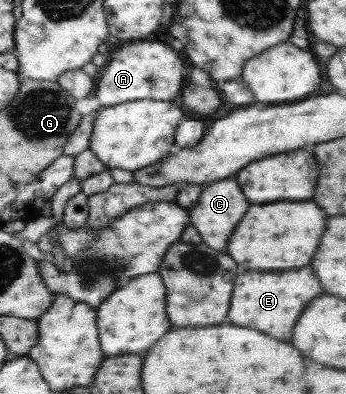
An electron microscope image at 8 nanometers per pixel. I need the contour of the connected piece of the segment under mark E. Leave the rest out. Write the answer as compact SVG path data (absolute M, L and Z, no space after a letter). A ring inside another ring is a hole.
M301 266L297 270L285 270L279 274L265 274L265 272L259 274L255 270L247 270L239 274L233 282L226 323L255 328L277 340L289 340L295 318L305 308L305 302L309 302L309 298L317 296L319 292L321 292L319 282L309 270L309 266Z

